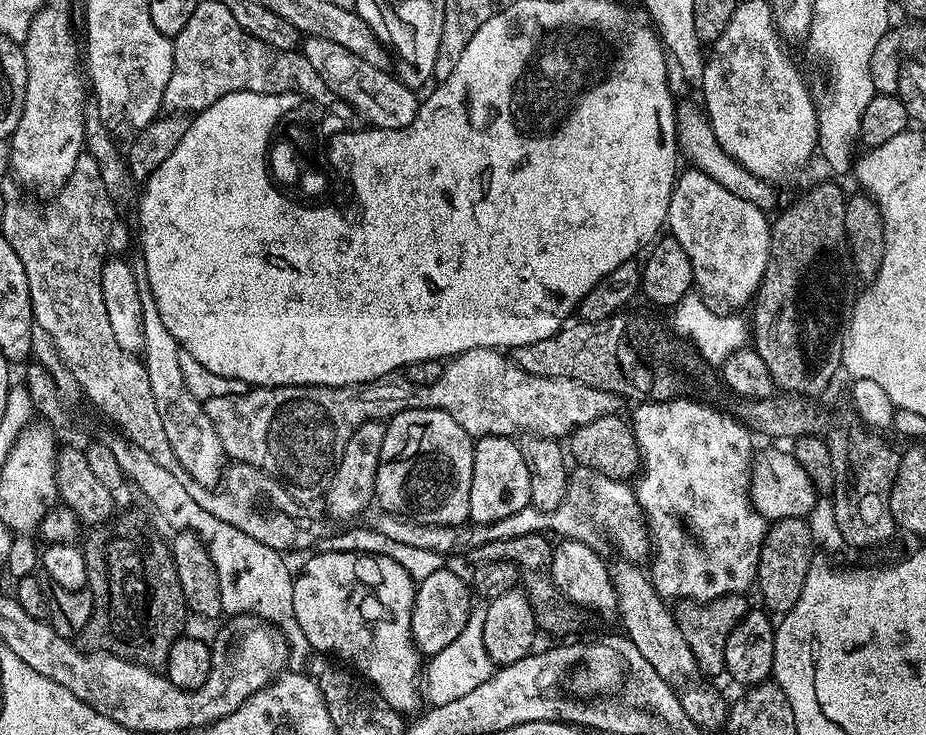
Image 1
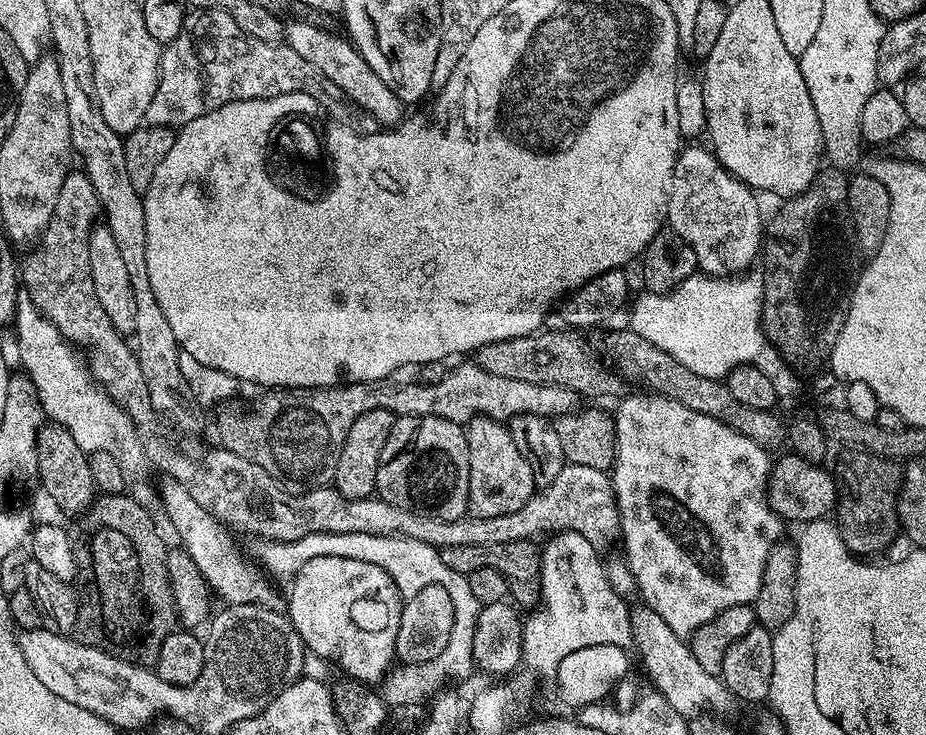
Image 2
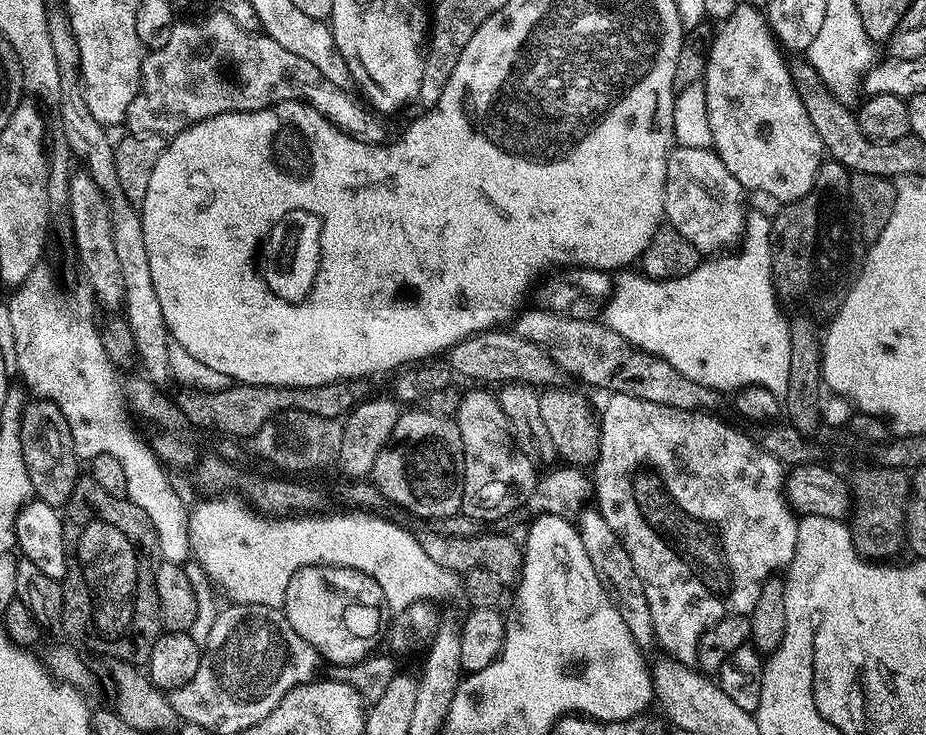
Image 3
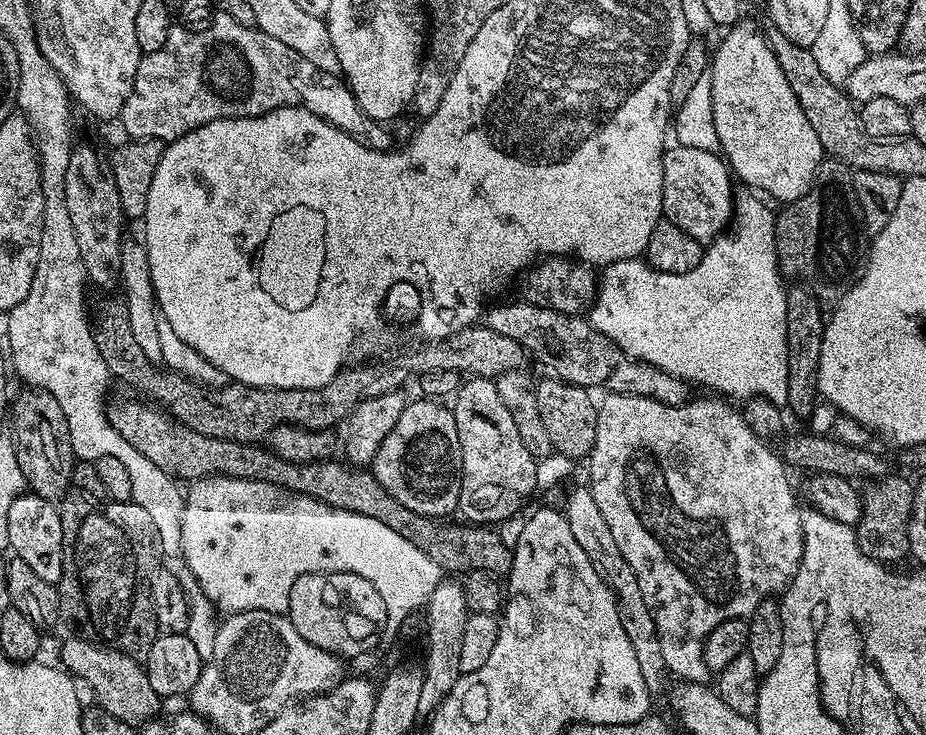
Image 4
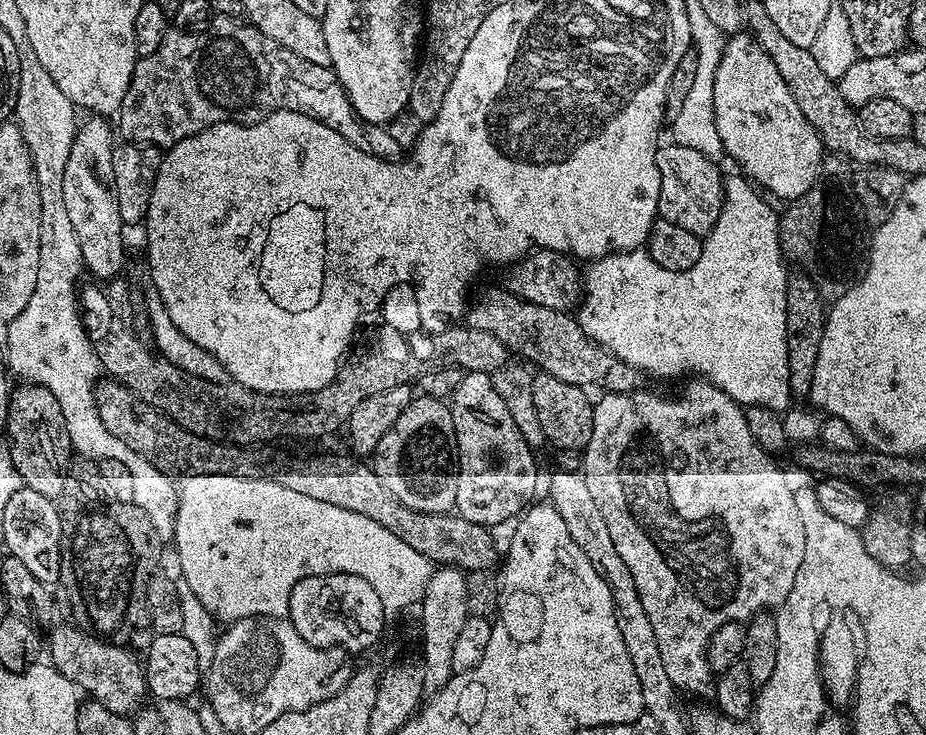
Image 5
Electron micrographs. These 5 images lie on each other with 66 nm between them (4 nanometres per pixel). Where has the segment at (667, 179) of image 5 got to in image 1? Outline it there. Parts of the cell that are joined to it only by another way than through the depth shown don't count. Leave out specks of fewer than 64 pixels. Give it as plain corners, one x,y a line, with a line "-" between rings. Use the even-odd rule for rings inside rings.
689,167
688,172
681,171
672,187
672,197
668,207
667,231
675,240
682,242
682,250
686,250
686,258
690,258
692,282
695,291
709,308
721,314
732,314
740,307
751,305
763,274
766,270
768,251
771,242
771,227
765,209
756,204
746,202
746,198
738,198
710,178
710,174
699,172

